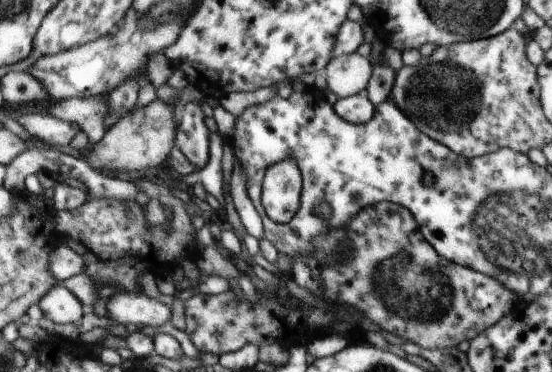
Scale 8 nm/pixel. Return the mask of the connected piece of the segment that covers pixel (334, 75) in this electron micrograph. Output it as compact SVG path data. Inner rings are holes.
M357 52L332 57L326 63L326 88L338 98L346 98L365 90L370 81L371 65Z

